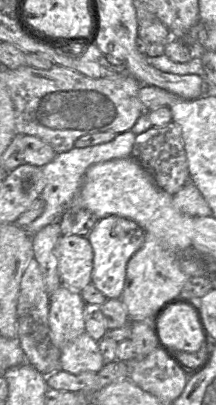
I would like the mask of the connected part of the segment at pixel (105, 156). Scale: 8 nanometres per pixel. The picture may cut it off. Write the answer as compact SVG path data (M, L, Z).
M131 130L119 133L107 143L85 148L72 148L67 152L57 154L51 162L41 167L46 185L39 198L44 200L45 208L38 218L25 227L27 233L32 237L46 225L54 222L59 223L60 216L76 198L87 169L100 162L131 157L135 137L136 135Z

